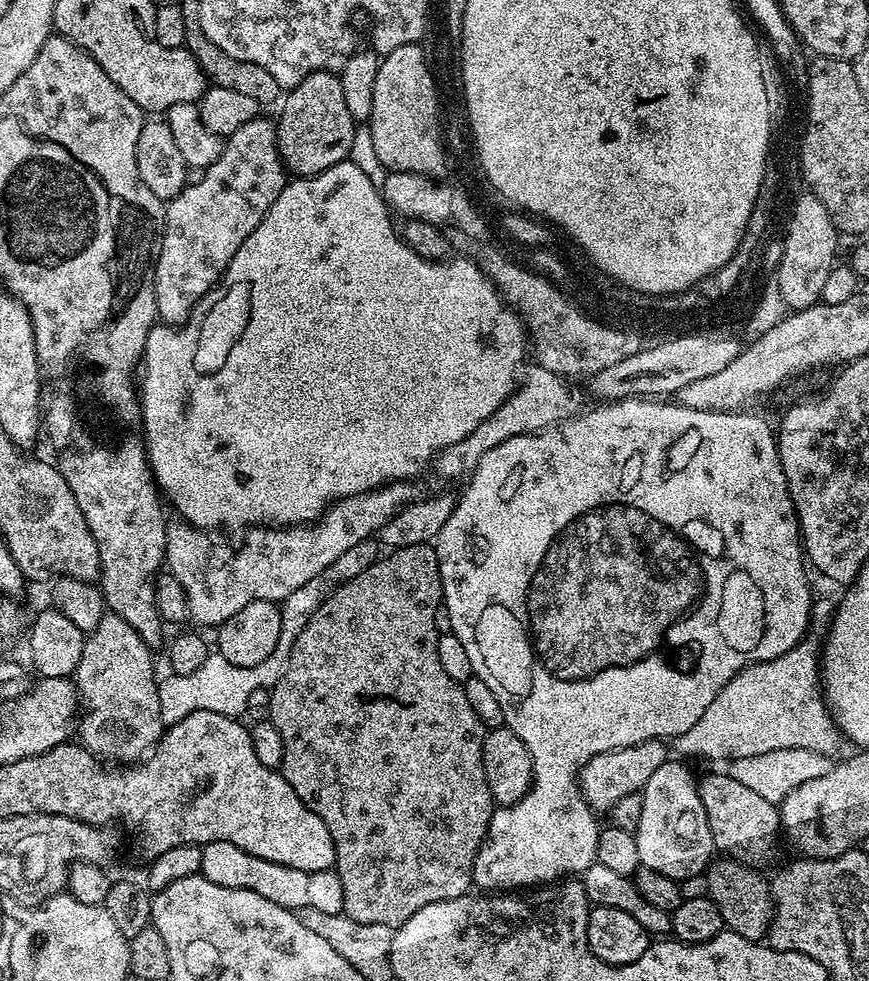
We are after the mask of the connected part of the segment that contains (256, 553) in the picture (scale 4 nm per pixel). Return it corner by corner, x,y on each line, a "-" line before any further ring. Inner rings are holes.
349,498
341,500
329,507
319,520
307,526
252,526
247,529
248,537
237,552
228,553
224,548
216,548
207,531
193,528
191,524
174,522
168,524
168,541
164,558
167,571
181,583
185,590
187,615
200,624
222,625
238,610
252,602
271,600
282,602
298,586
310,582
314,574
322,574
330,562
336,561
341,554
346,554
350,546
358,546
358,542
373,539
386,522
392,519
394,508
383,504
376,498

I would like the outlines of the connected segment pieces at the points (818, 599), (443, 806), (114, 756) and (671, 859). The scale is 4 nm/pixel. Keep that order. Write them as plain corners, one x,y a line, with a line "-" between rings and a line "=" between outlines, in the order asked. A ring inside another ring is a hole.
817,595
812,602
812,618
808,621
809,635
805,636
803,640
796,643
792,649
786,654
782,654
773,660
763,660
757,664
750,664
747,668
743,668
734,678
730,678
730,682
726,682
726,686
722,686
722,690
714,698
714,702
710,702
710,706
706,706
706,714
702,714
702,718
698,718
698,722
694,722
694,726
690,726
690,730
686,730
686,734
678,734
671,737
670,744
674,749
676,747
675,755
680,758
688,758
684,756
705,756
708,760
724,760
723,762
731,762
738,758
750,758
754,754
770,754
770,750
794,750
795,748
809,748
823,756
832,756
840,748
840,739
842,740
842,733
840,727
836,724
836,719
833,718
832,713
829,712
827,704
824,703
824,693
822,691
822,681
820,678
820,669
822,667
822,648
814,636
823,637
828,631
828,627
832,624
832,619
836,613
837,601
831,600
828,596
=
431,543
406,546
389,551
387,555
358,574
358,578
339,585
324,599
322,606
314,610
310,622
302,626
302,634
298,634
294,642
290,662
282,678
270,689
267,719
272,721
278,734
282,734
284,760
280,763
279,771
286,782
294,786
294,794
298,794
304,805
314,810
314,814
318,814
318,818
322,818
322,822
326,822
330,830
336,851
334,871
342,882
344,915
354,918
354,922
381,924
395,930
414,914
418,914
422,906
469,895
473,887
474,858
488,832
494,801
482,766
482,746
486,735
484,723
478,718
478,714
474,714
464,693
463,683
450,678
450,674
442,670
442,662
438,660
441,633
436,632
436,611
441,611
444,587
440,584
440,563
435,547
=
107,613
97,628
85,635
74,683
82,701
78,740
93,756
112,760
108,762
136,762
147,756
164,735
166,725
158,710
160,685
152,669
152,656
153,649
138,638
134,628
112,613
=
669,758
650,774
642,790
642,818
638,818
634,833
641,865
656,868
659,874
677,881
701,875
714,856
710,822
706,818
706,806
702,806
700,786
697,777
692,777
691,770
684,764
687,763

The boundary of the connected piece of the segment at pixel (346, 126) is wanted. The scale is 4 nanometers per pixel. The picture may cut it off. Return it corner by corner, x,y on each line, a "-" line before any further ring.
337,73
310,74
305,80
298,82
298,86
287,89
279,108
280,120
275,121
276,145
280,157
284,159
285,169
293,177
316,176
353,155
352,143
356,140
358,121
346,107
342,82

